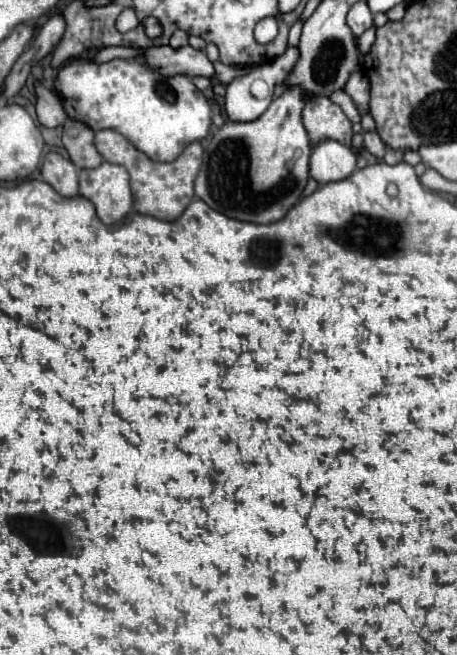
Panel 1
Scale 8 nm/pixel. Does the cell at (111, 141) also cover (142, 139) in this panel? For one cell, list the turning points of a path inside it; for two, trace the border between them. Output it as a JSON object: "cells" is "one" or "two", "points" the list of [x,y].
{"cells":"two","points":[[96,132],[103,129],[118,131],[121,135],[127,137],[139,151],[148,155],[149,159],[153,161],[171,162],[177,159],[178,156]]}

